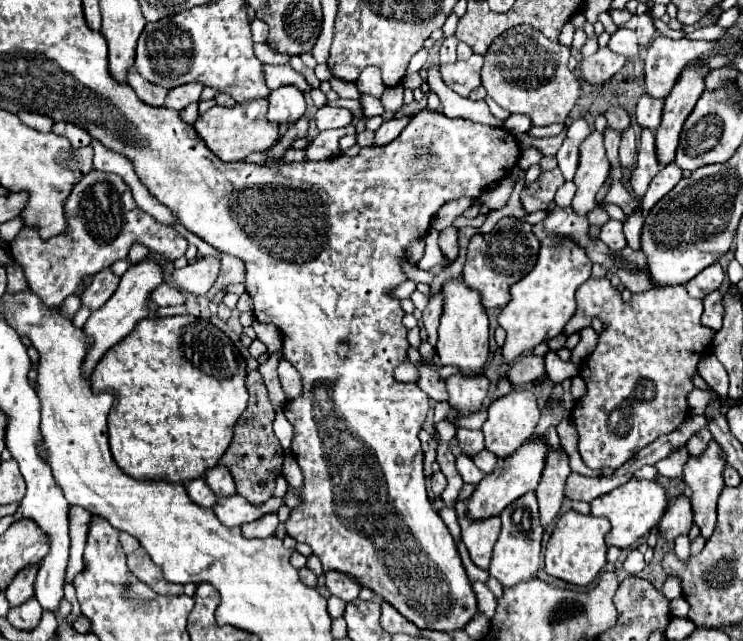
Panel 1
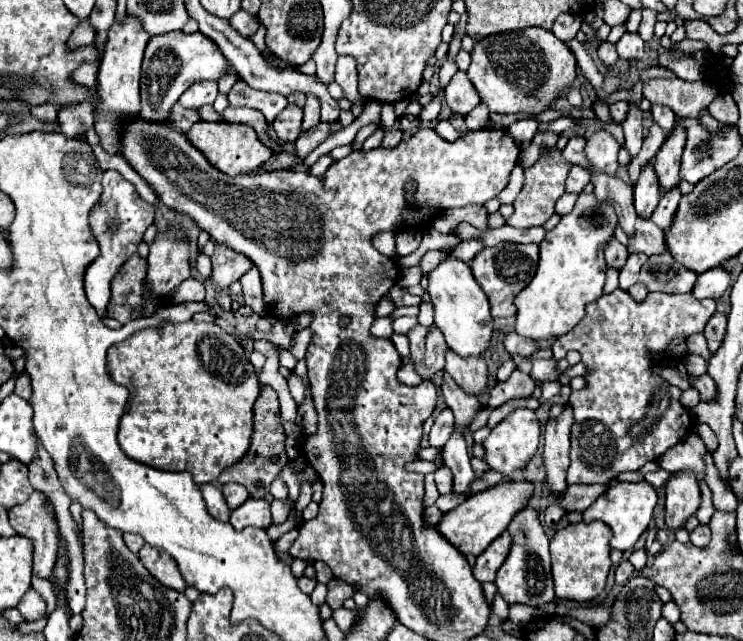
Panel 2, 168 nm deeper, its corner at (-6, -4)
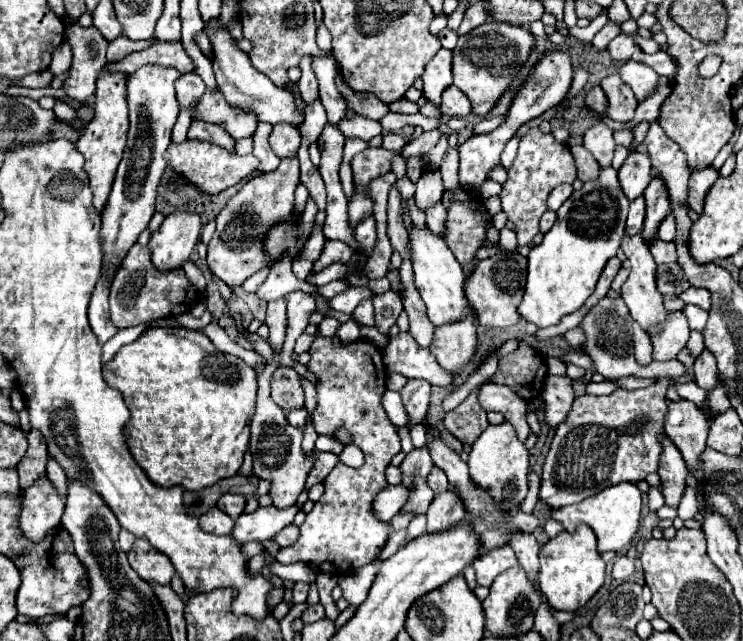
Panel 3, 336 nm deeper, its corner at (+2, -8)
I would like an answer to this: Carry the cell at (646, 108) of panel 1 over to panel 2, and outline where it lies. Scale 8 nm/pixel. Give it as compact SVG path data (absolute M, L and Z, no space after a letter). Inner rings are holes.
M654 122L654 124L650 126L650 130L648 130L648 136L644 138L644 144L642 144L640 154L638 154L636 158L632 158L632 162L630 162L630 166L628 166L628 172L630 172L630 180L632 180L632 184L636 182L640 168L642 168L648 160L652 160L652 158L656 156L656 152L658 152L658 148L662 146L664 138L666 138L664 132L660 132L660 126Z

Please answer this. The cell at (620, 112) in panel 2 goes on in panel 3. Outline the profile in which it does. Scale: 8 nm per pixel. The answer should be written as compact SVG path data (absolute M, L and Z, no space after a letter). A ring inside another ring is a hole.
M596 84L592 90L586 92L584 102L586 102L588 108L592 108L592 110L604 114L604 108L606 108L606 96L604 96L604 92L602 92L602 88L600 88L598 84Z

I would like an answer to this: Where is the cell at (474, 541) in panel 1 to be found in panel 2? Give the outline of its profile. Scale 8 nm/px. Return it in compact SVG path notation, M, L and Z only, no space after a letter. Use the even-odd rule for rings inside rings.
M504 532L500 538L496 538L478 558L476 558L476 566L474 566L474 578L478 582L494 582L498 568L502 566L502 562L506 560L510 550L510 536L508 532Z

